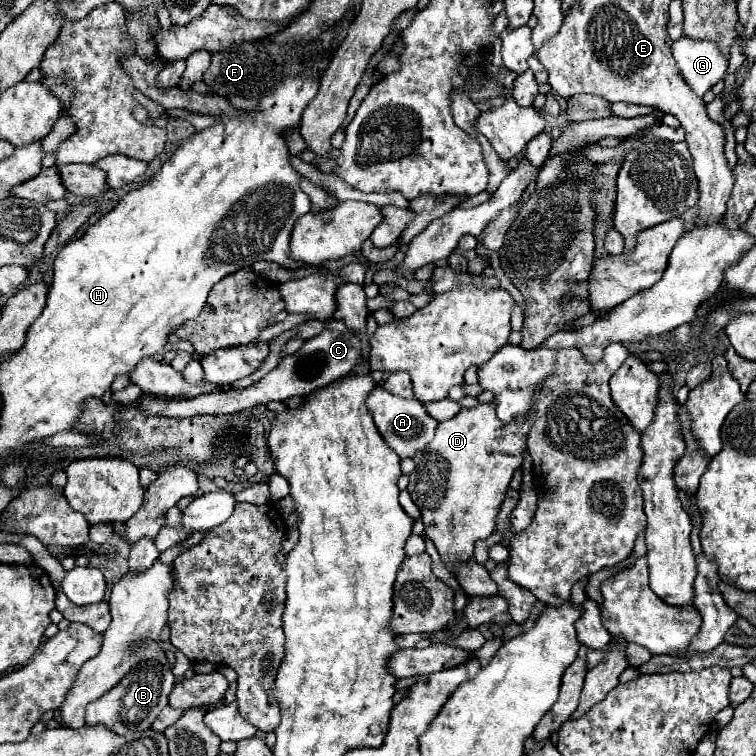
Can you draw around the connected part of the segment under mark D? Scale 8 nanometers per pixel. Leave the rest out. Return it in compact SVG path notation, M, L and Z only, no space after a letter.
M543 382L537 386L533 408L525 416L523 422L501 422L495 414L495 402L491 404L477 404L475 408L461 408L457 416L451 420L439 422L435 438L429 442L429 448L423 448L417 452L415 470L409 474L409 494L417 508L421 510L421 518L425 524L425 534L433 540L437 552L441 554L441 560L447 570L455 570L459 564L465 564L473 558L473 548L477 540L489 538L497 528L497 514L501 508L501 502L505 498L505 492L509 488L509 482L515 474L515 470L523 462L523 454L527 452L527 434L535 420L535 404L539 400Z

